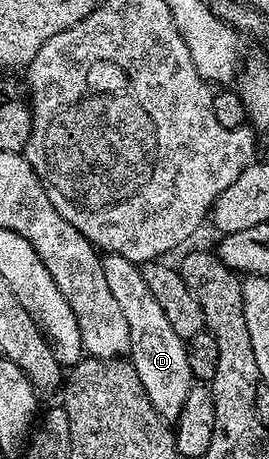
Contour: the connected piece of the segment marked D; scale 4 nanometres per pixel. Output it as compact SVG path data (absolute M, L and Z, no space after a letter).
M110 254L104 255L102 261L105 282L109 282L109 290L113 298L117 298L117 306L121 306L125 322L129 322L129 363L137 370L137 378L149 402L153 402L153 410L157 410L164 420L174 422L178 420L185 398L189 398L189 390L193 387L187 345L173 330L161 302L157 302L149 290L140 265Z

